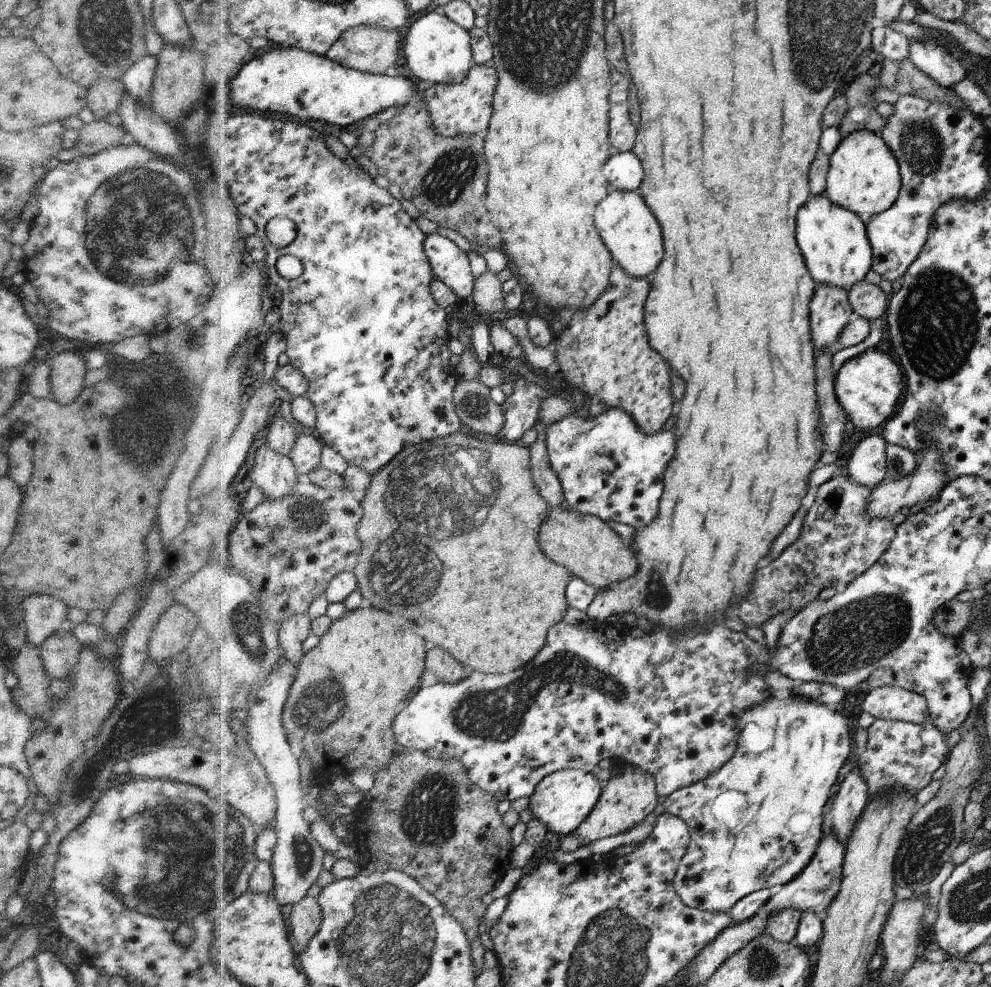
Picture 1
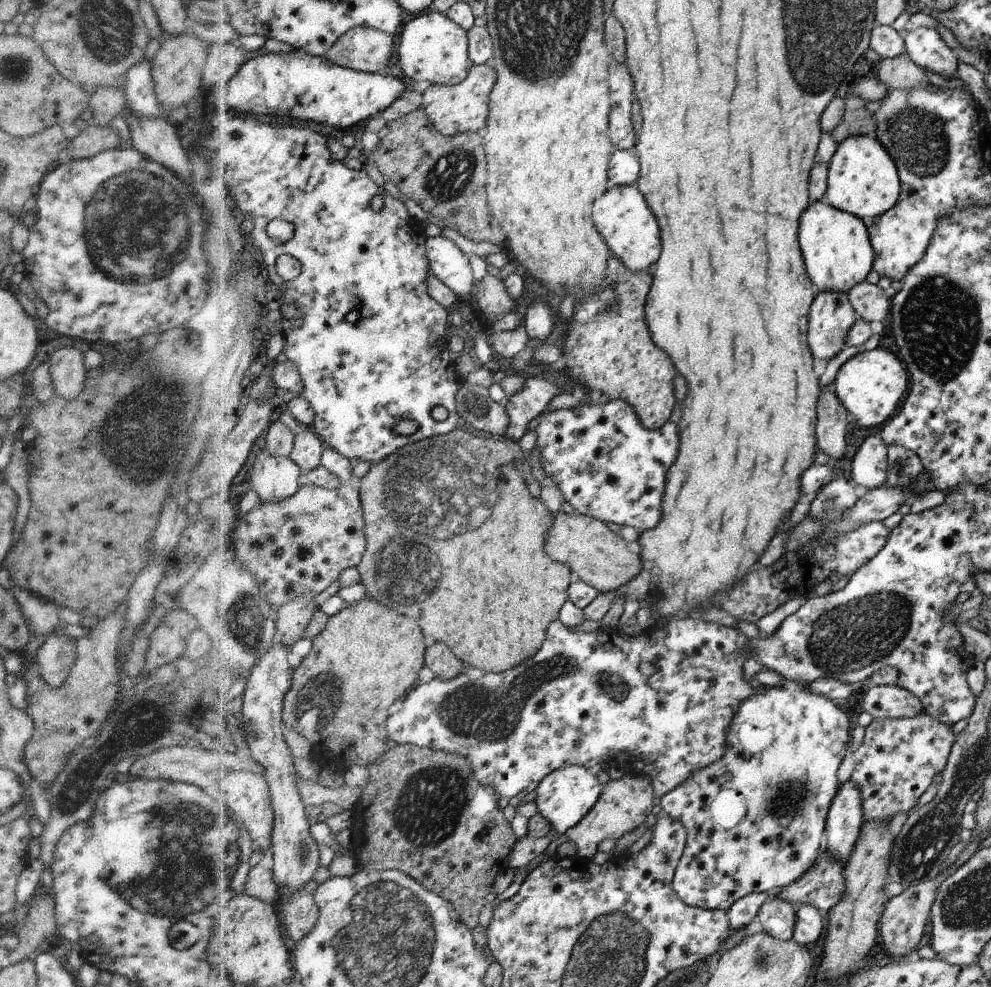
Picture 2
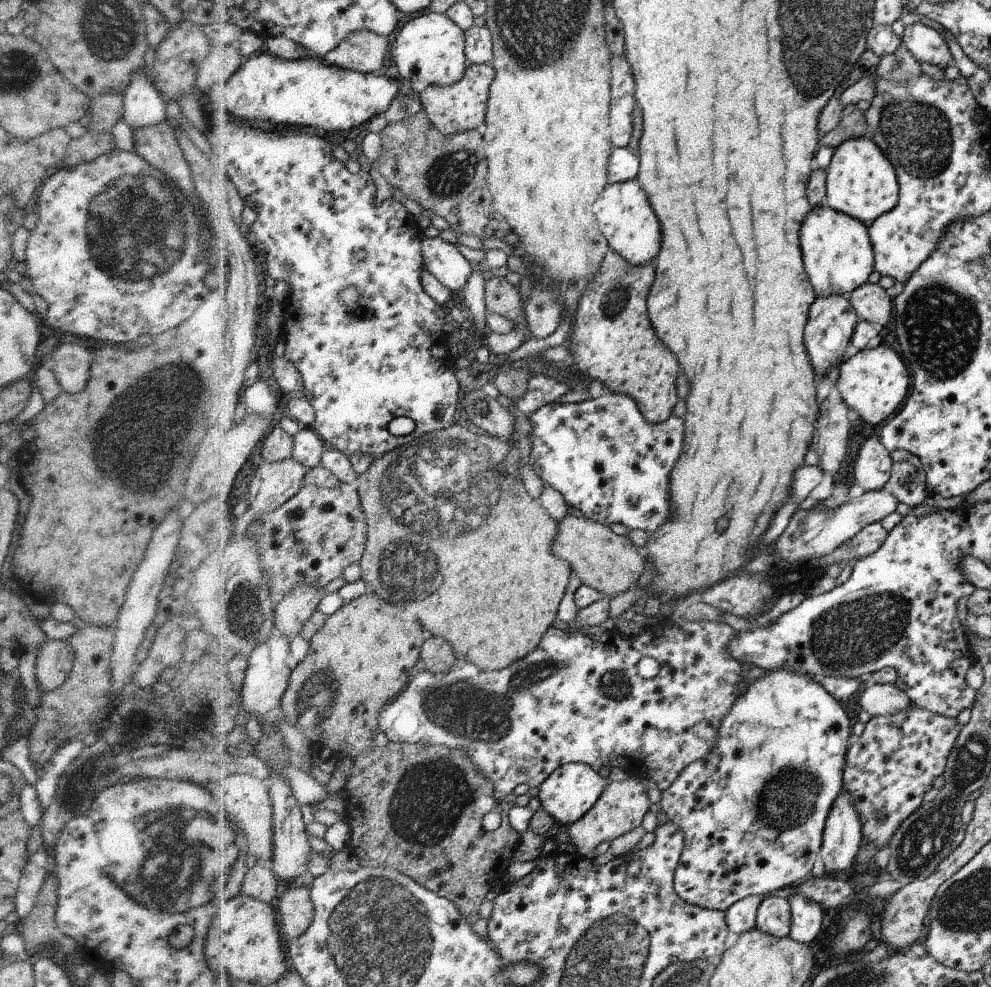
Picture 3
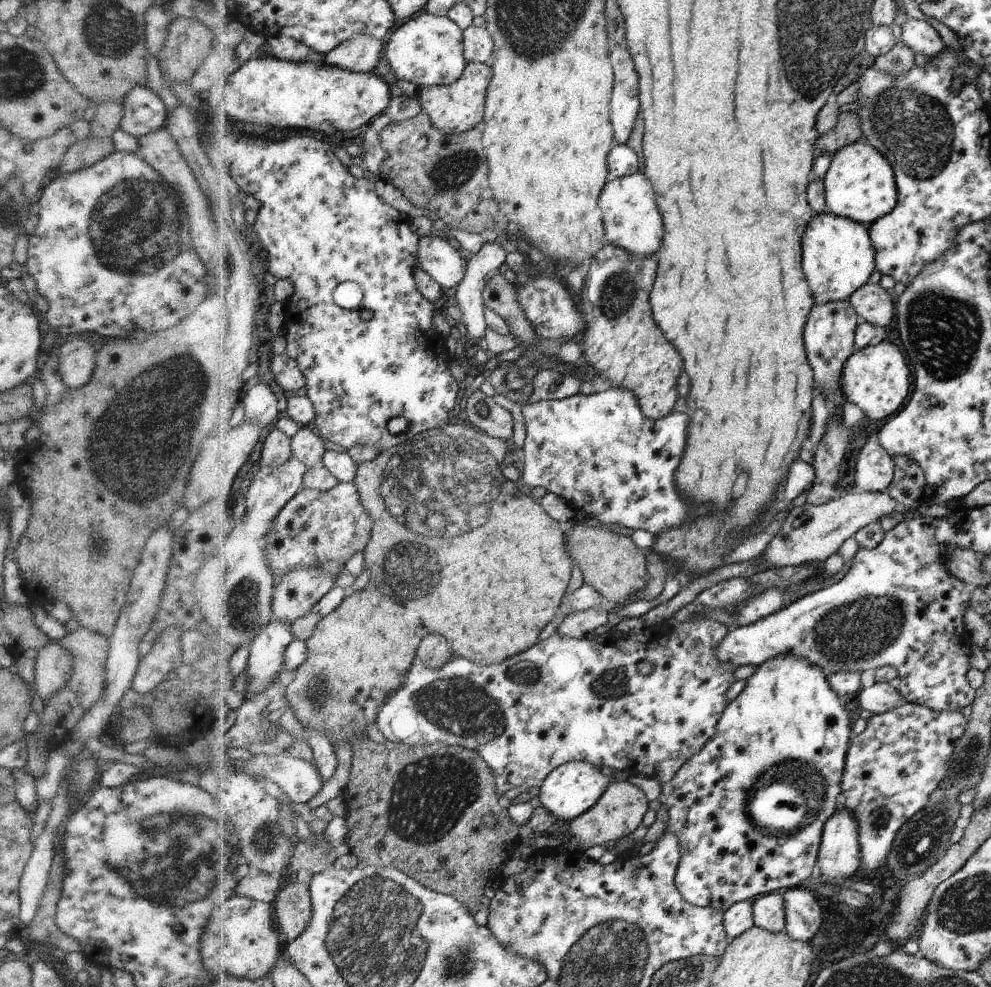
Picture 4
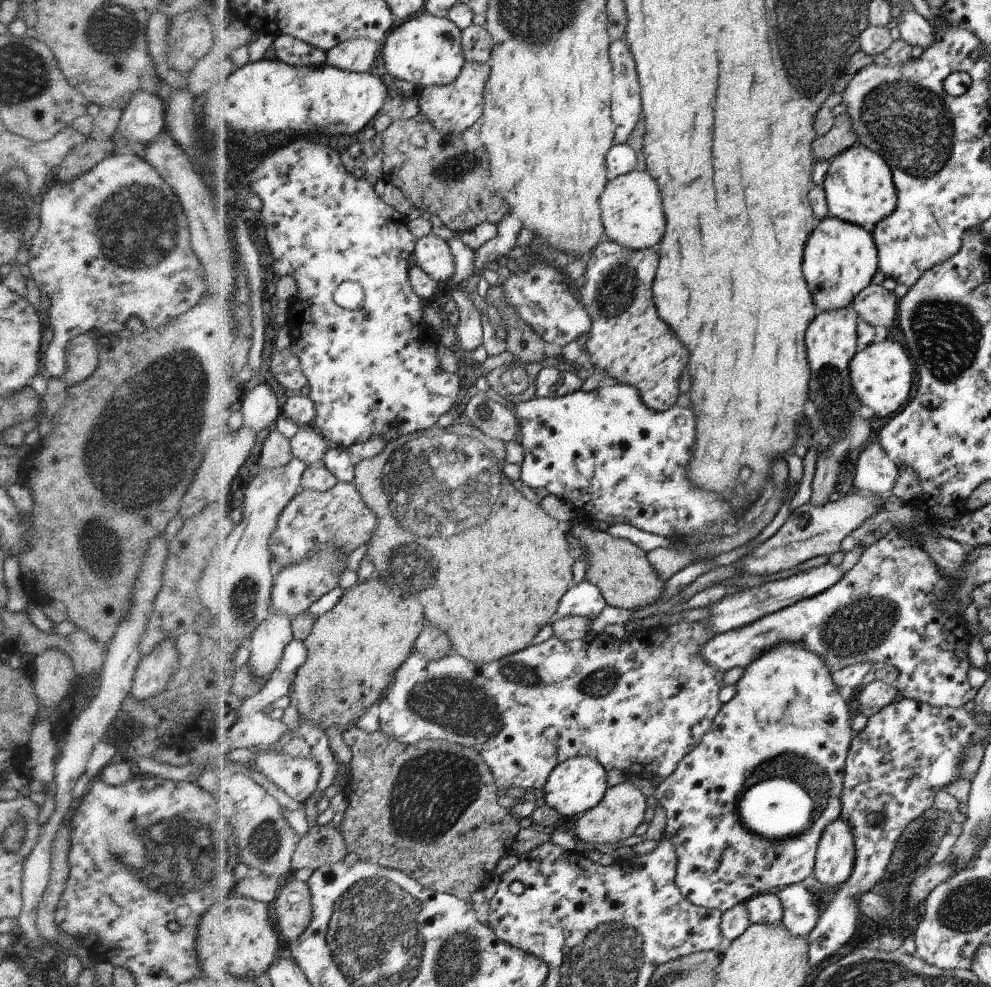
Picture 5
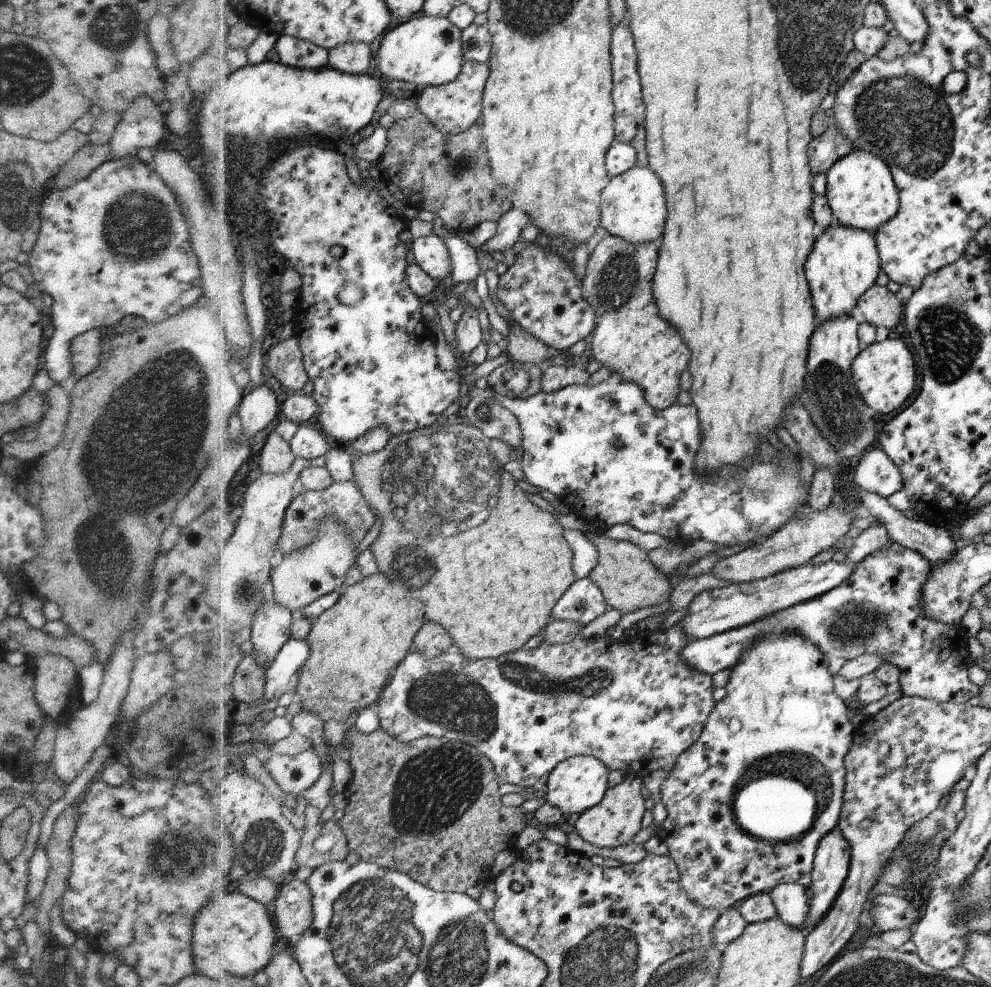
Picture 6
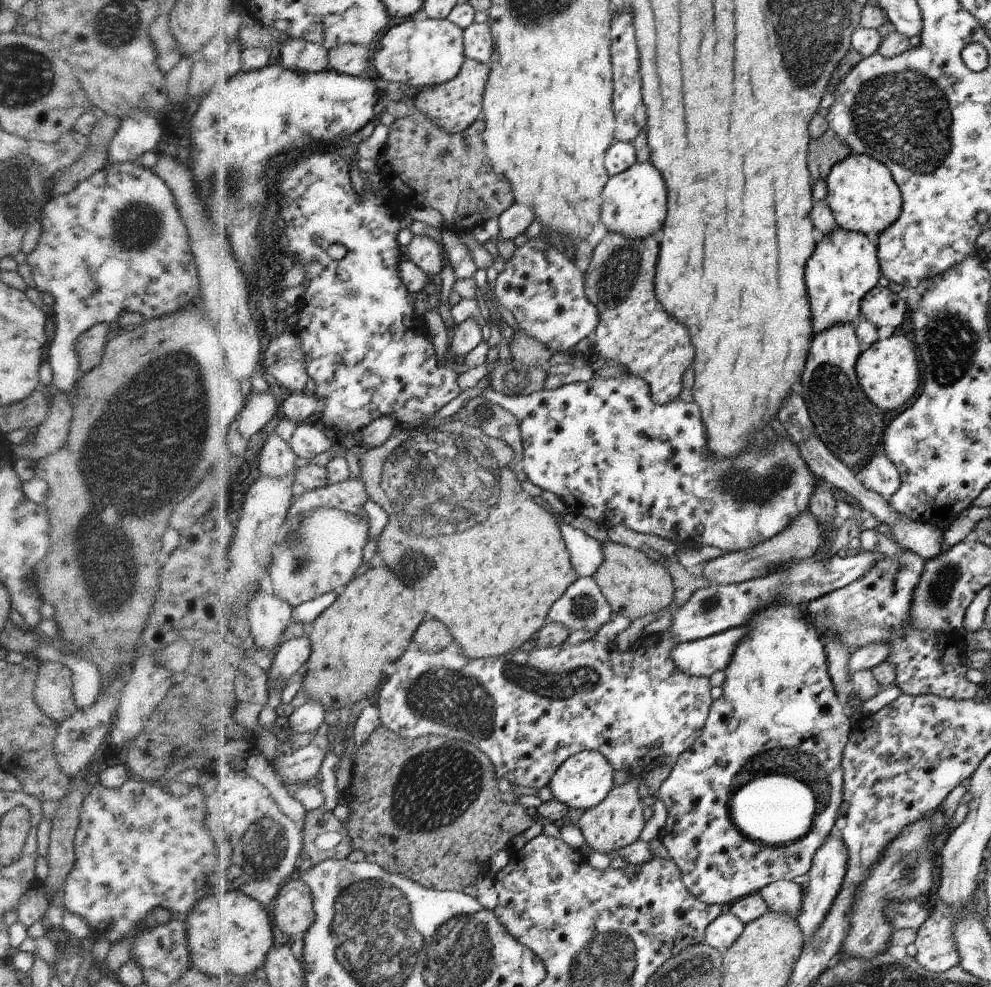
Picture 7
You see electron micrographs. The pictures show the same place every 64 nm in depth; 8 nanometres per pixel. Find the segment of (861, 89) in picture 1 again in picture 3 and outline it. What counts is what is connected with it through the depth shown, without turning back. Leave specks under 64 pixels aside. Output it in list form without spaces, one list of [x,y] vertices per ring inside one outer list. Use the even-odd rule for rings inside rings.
[[[850,104],[843,110],[838,126],[824,136],[820,146],[832,146],[835,149],[847,140],[867,136],[868,130],[864,107]]]

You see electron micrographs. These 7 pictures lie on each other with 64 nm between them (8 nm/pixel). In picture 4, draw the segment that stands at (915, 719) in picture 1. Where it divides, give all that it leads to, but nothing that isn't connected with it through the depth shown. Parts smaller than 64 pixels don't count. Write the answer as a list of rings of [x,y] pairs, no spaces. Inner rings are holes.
[[[878,683],[867,687],[863,685],[857,700],[857,709],[868,710],[872,714],[882,714],[898,708],[903,702],[901,689],[894,683]]]

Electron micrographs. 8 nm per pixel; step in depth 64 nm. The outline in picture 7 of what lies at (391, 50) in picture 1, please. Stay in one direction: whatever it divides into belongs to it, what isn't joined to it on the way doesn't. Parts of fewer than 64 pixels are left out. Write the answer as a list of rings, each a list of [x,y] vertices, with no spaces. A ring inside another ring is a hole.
[[[346,44],[330,51],[332,71],[339,74],[362,76],[370,66],[370,50],[365,45]]]

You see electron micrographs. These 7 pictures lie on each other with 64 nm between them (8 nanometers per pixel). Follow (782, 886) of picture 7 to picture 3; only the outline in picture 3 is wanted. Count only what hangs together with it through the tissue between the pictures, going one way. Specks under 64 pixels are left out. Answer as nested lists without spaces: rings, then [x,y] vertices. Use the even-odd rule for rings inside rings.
[[[791,893],[788,895],[791,914],[791,925],[789,936],[796,942],[810,944],[822,928],[822,907],[820,903],[814,902],[811,898]]]

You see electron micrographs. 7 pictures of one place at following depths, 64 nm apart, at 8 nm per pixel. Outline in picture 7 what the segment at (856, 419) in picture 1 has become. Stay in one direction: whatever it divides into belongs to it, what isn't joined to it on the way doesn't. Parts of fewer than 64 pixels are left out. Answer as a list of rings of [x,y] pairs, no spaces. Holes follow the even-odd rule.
[[[890,336],[885,340],[876,342],[866,351],[862,351],[856,366],[856,375],[859,378],[859,386],[867,398],[882,412],[888,413],[892,410],[902,408],[908,404],[918,388],[920,388],[920,370],[918,360],[914,352],[914,344],[906,336]]]

